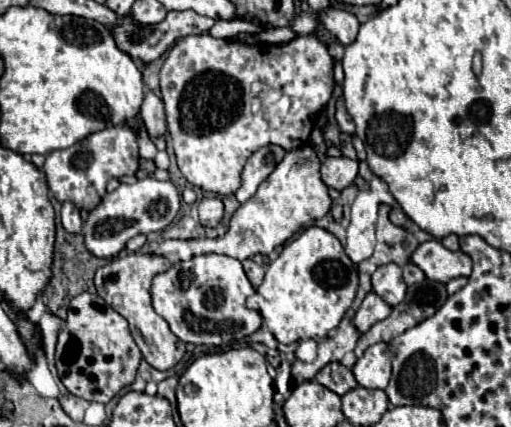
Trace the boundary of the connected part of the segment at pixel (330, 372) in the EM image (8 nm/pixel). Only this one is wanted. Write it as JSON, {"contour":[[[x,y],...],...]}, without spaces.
{"contour":[[[329,362],[323,370],[319,370],[315,380],[339,396],[343,396],[345,392],[349,392],[351,388],[357,386],[353,372],[339,362]]]}

